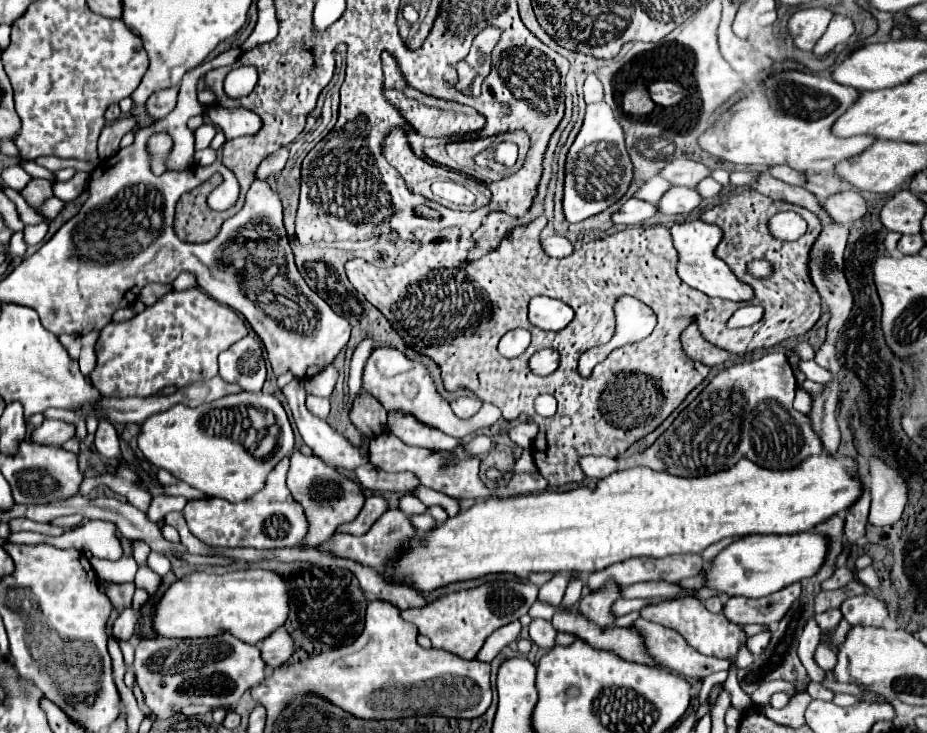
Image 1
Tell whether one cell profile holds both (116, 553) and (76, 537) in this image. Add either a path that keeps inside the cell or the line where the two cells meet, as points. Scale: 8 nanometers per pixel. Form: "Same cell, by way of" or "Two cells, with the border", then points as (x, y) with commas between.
Same cell, by way of (96, 537)

